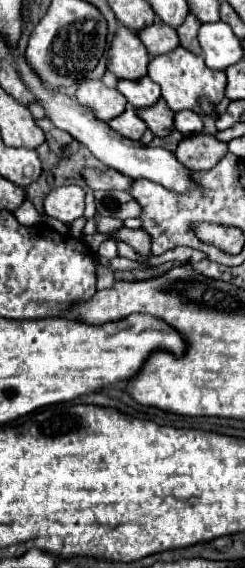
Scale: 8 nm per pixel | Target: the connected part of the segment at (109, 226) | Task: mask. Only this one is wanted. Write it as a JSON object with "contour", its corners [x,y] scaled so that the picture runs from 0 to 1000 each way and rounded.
{"contour":[[[396,382],[396,407],[404,410],[469,410],[486,400],[502,400],[494,386],[469,386],[469,382]]]}

